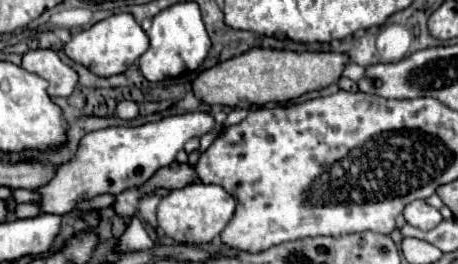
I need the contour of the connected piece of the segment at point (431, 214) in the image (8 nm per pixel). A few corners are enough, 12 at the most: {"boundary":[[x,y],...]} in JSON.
{"boundary":[[424,200],[404,208],[404,218],[416,228],[434,228],[442,222],[440,210]]}

